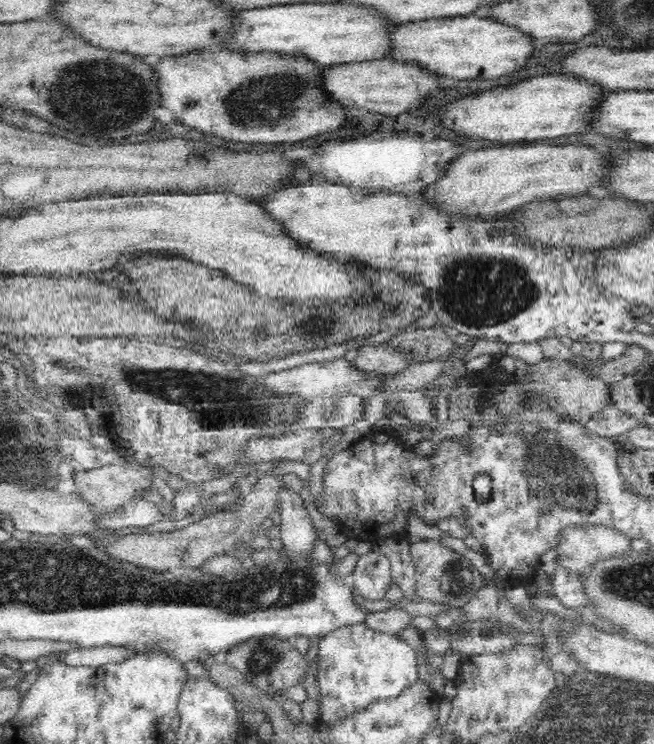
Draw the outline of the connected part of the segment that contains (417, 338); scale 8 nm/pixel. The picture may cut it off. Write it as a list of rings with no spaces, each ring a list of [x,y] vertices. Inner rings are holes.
[[[410,328],[408,332],[397,332],[387,342],[397,346],[403,352],[413,356],[413,363],[430,362],[444,354],[450,354],[452,350],[458,348],[451,337],[442,328]]]

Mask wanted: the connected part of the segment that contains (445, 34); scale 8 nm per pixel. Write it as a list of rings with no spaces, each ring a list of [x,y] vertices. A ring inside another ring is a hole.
[[[483,14],[459,17],[444,17],[425,21],[403,23],[392,34],[396,61],[414,61],[423,64],[428,71],[438,71],[445,78],[500,78],[508,76],[530,60],[532,48],[539,42],[527,31],[508,22],[498,22]]]

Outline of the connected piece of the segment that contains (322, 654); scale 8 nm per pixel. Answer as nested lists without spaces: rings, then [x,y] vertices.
[[[365,624],[340,627],[319,638],[317,680],[321,694],[320,724],[331,727],[376,701],[400,696],[419,680],[416,652],[398,635],[374,630]]]

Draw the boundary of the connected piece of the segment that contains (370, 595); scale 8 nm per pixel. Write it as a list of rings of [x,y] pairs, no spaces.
[[[371,550],[358,560],[353,577],[357,594],[366,600],[380,601],[392,583],[391,563],[382,552]]]

